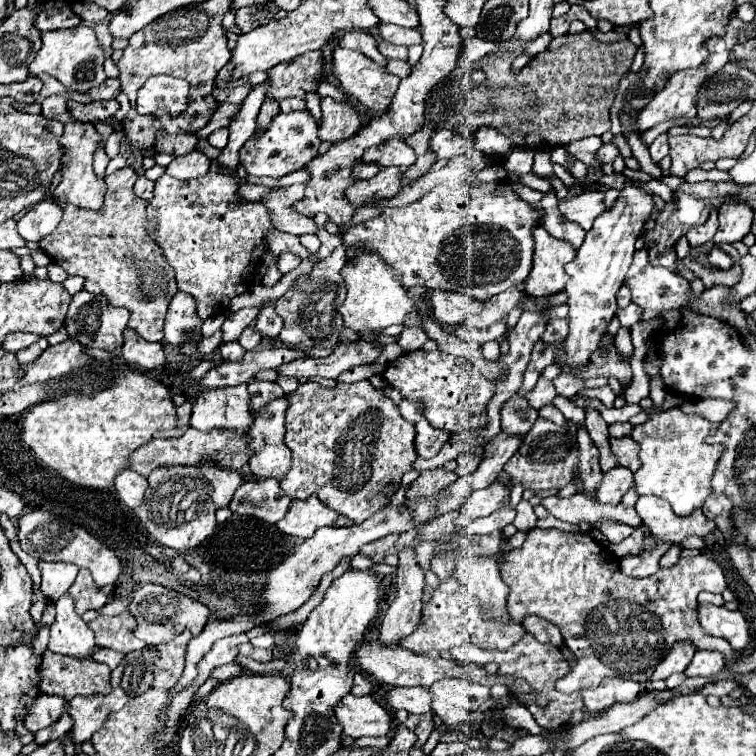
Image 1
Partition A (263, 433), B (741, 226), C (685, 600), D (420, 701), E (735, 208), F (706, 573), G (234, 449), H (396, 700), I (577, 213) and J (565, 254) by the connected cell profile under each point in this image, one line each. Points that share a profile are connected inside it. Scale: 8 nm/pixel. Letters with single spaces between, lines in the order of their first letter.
A
B E
C F
D H
G
I
J

